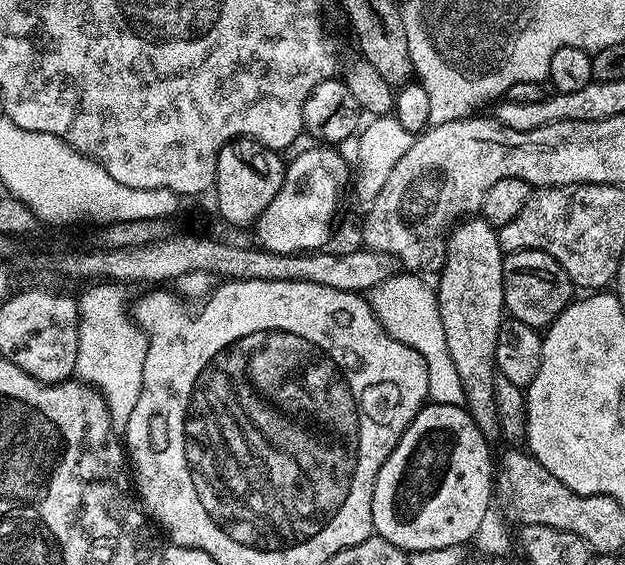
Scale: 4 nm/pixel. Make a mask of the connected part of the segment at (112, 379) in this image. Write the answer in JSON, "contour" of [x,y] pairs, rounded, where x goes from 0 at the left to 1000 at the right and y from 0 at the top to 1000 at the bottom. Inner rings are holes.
{"contour":[[[173,512],[179,513],[141,513],[126,522],[128,586],[120,667],[142,683],[152,683],[166,699],[179,756],[187,765],[197,765],[227,694],[227,651],[237,602],[208,565],[202,542],[192,536],[192,520],[186,515],[190,512]]]}

